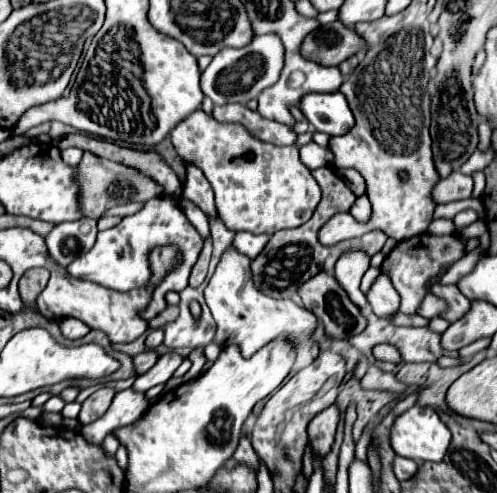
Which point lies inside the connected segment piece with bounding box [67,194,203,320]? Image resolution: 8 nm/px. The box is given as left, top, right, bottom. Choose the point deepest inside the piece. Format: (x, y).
(118, 259)

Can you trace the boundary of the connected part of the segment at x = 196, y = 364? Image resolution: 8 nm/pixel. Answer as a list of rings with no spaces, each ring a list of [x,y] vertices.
[[[195,348],[191,354],[189,354],[189,360],[193,362],[193,366],[191,366],[191,370],[185,374],[185,378],[183,378],[183,382],[189,382],[191,378],[195,378],[195,376],[199,376],[199,372],[201,372],[201,368],[203,368],[203,364],[205,364],[205,356],[203,356],[203,348]]]

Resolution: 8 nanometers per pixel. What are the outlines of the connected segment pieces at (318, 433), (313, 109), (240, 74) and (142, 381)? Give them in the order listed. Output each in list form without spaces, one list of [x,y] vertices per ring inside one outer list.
[[[329,406],[323,412],[319,412],[307,428],[307,436],[309,436],[309,446],[313,450],[315,458],[325,458],[333,438],[335,438],[335,428],[339,422],[339,410],[337,406]]]
[[[339,92],[307,94],[303,96],[299,110],[317,132],[325,132],[329,136],[347,134],[355,124],[347,100]]]
[[[275,34],[255,36],[251,44],[243,48],[223,48],[201,74],[201,90],[213,100],[213,104],[247,104],[257,98],[263,88],[277,82],[283,68],[283,44]]]
[[[167,352],[167,354],[159,356],[159,360],[155,362],[155,366],[151,370],[147,370],[141,376],[137,376],[137,380],[133,384],[133,390],[147,392],[149,388],[153,388],[157,384],[165,384],[173,376],[173,372],[179,368],[181,360],[183,358],[177,352]]]

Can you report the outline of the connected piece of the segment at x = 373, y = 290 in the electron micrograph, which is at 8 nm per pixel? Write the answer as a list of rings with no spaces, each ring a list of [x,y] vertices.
[[[381,270],[381,274],[377,276],[377,280],[373,282],[373,286],[367,292],[367,300],[373,308],[373,312],[381,318],[389,318],[391,314],[395,314],[399,310],[399,294],[393,288],[387,272]]]

